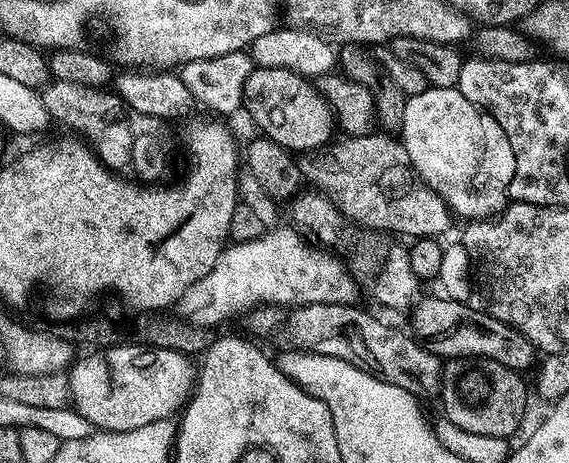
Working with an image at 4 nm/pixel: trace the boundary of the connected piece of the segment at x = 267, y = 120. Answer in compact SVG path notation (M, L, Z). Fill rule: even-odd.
M252 67L243 91L243 108L251 115L252 122L263 131L260 133L266 139L277 142L292 154L320 148L322 144L328 143L333 136L331 133L331 128L333 132L331 108L323 101L312 81L301 74L293 74L293 70Z

